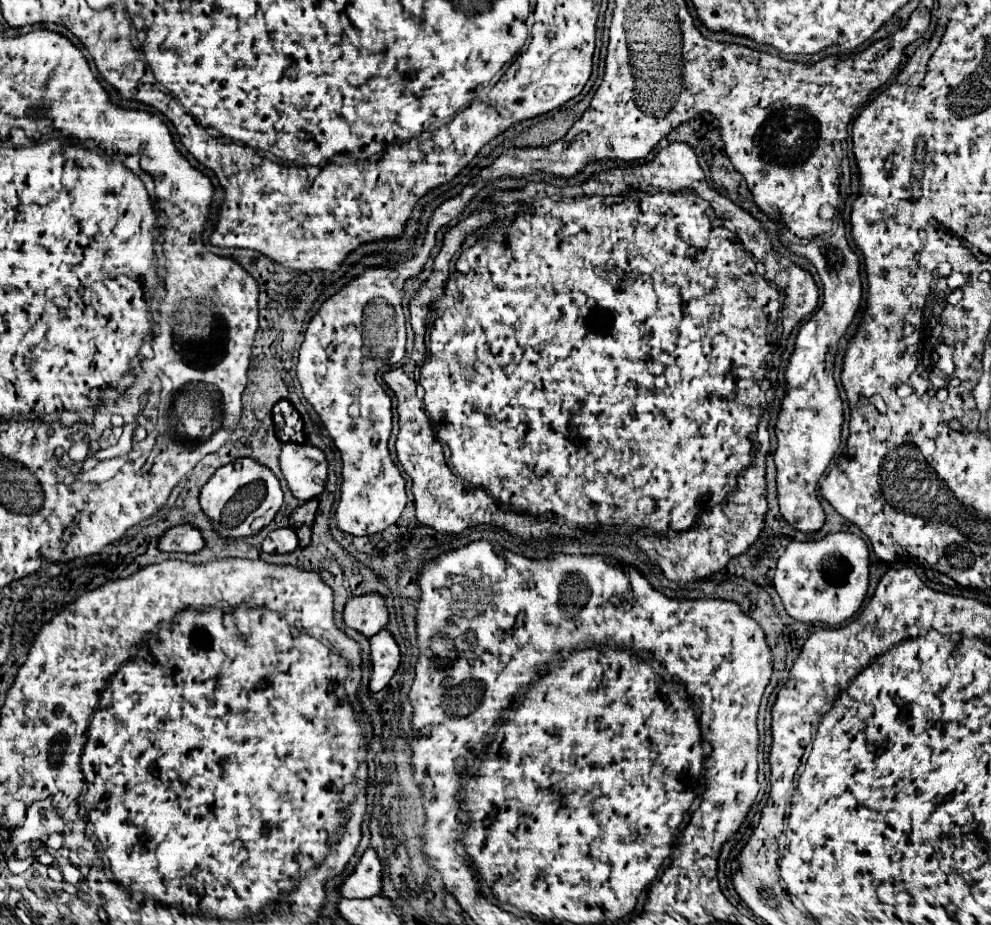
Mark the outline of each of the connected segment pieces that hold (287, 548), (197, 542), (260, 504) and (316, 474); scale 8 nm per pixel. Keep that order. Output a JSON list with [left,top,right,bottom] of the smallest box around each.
[[262,528,298,554],[158,526,204,554],[200,460,282,538],[280,444,328,502]]

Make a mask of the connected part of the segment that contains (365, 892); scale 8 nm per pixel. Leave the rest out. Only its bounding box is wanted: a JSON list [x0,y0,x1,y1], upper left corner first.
[338,850,382,898]

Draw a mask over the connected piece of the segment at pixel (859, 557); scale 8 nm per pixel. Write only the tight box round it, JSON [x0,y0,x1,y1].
[773,532,870,626]

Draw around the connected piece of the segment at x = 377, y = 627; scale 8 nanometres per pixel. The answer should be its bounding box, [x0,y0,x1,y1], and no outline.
[344,594,388,638]

